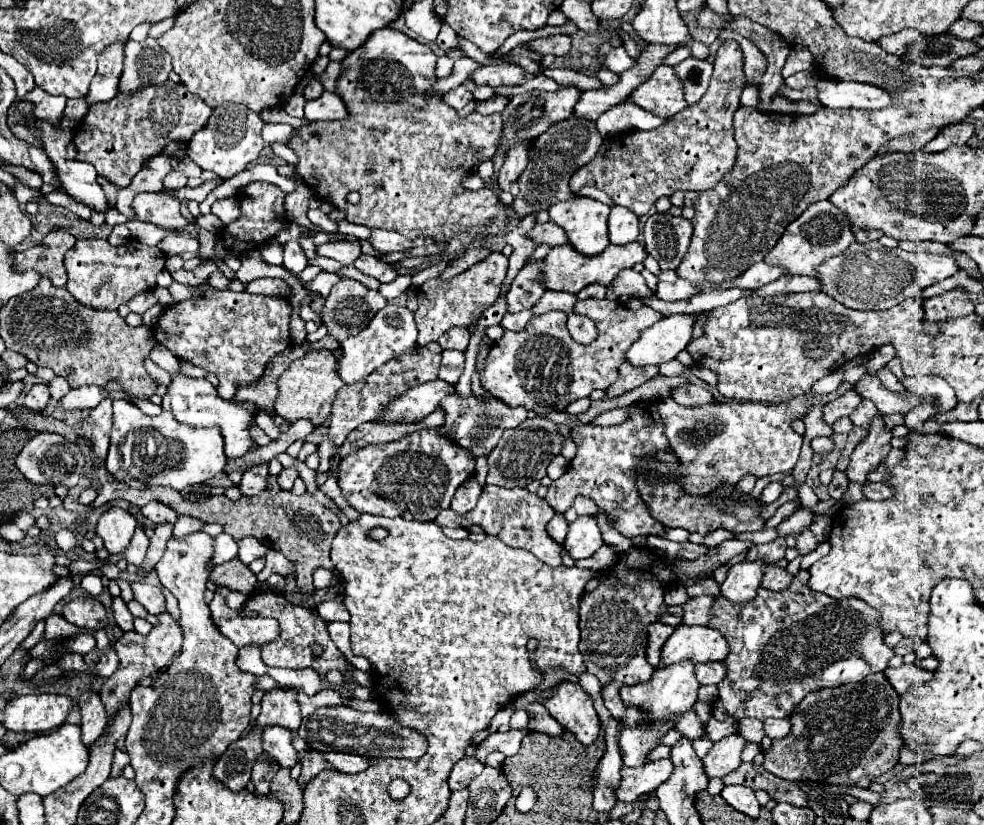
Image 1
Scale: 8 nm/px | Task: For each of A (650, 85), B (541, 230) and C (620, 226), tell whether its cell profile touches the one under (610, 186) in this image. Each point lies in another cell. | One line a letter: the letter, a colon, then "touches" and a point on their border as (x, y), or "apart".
A: touches (677, 112)
B: apart
C: touches (628, 209)

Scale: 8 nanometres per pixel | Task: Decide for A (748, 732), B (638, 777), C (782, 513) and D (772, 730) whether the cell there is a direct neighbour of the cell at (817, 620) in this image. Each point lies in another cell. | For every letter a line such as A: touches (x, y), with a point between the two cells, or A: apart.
A: touches (749, 716)
B: apart
C: apart
D: touches (775, 717)

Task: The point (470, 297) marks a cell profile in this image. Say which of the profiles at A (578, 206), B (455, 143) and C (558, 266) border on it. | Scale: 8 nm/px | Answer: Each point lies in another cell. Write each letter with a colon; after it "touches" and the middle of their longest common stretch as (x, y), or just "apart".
A: apart
B: touches (427, 280)
C: apart

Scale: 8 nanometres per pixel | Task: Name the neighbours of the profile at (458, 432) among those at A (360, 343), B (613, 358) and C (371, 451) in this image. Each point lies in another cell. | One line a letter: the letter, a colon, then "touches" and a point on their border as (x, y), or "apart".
A: apart
B: touches (507, 404)
C: touches (456, 443)

